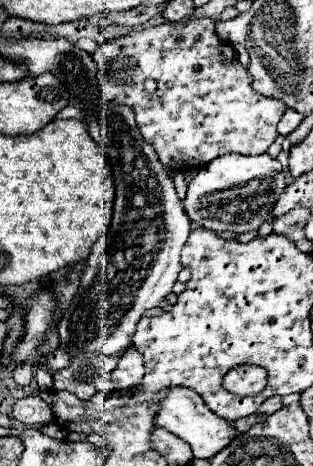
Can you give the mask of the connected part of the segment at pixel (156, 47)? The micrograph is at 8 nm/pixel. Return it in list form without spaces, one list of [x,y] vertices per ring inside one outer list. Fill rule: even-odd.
[[[192,18],[188,24],[164,22],[142,32],[132,32],[118,40],[100,44],[92,58],[100,68],[114,68],[110,78],[100,80],[104,100],[134,110],[140,134],[156,150],[166,168],[180,170],[204,166],[228,152],[264,154],[278,138],[276,126],[286,112],[286,106],[280,100],[266,98],[250,88],[248,70],[238,62],[234,48],[216,36],[214,20],[210,18]],[[128,60],[134,60],[136,66],[120,74],[120,62]],[[148,78],[156,80],[156,92],[152,96],[144,92],[144,80]]]

